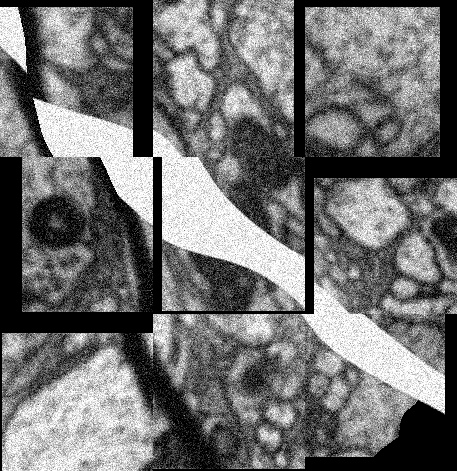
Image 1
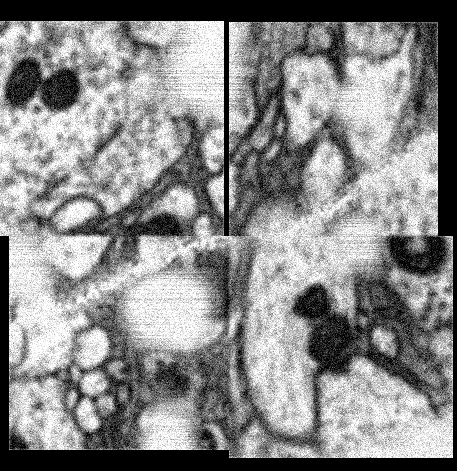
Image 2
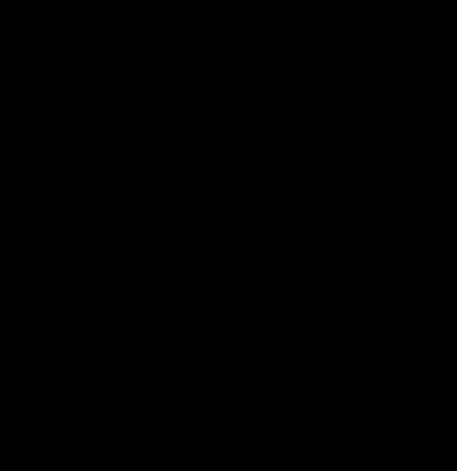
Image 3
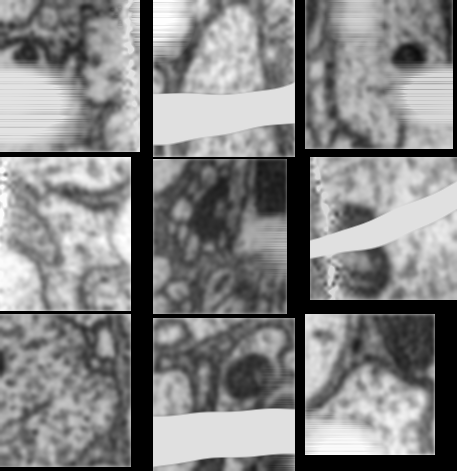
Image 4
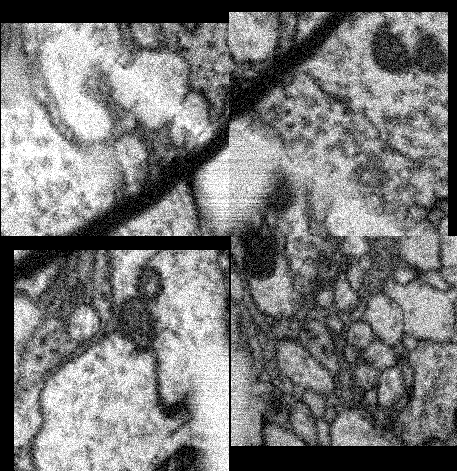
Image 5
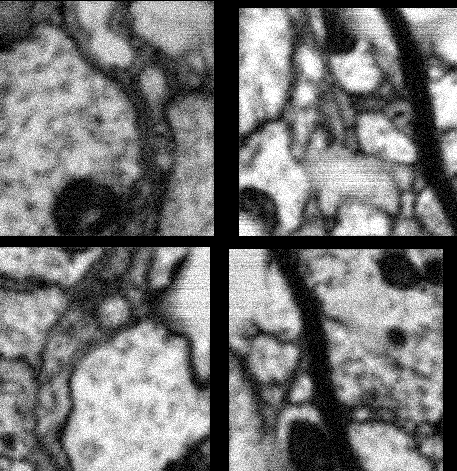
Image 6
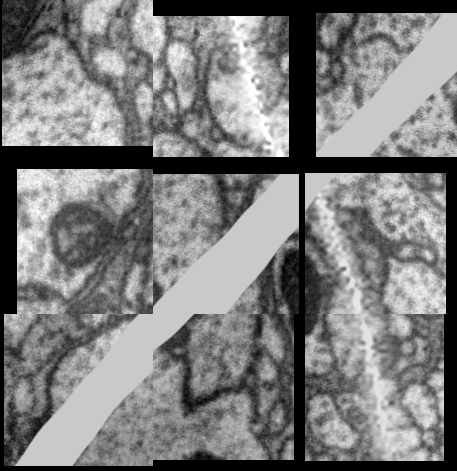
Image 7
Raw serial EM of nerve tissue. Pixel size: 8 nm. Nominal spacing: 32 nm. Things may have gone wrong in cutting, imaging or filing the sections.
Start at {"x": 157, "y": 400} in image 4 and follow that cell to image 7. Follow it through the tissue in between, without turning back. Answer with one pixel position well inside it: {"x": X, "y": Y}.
{"x": 414, "y": 292}

